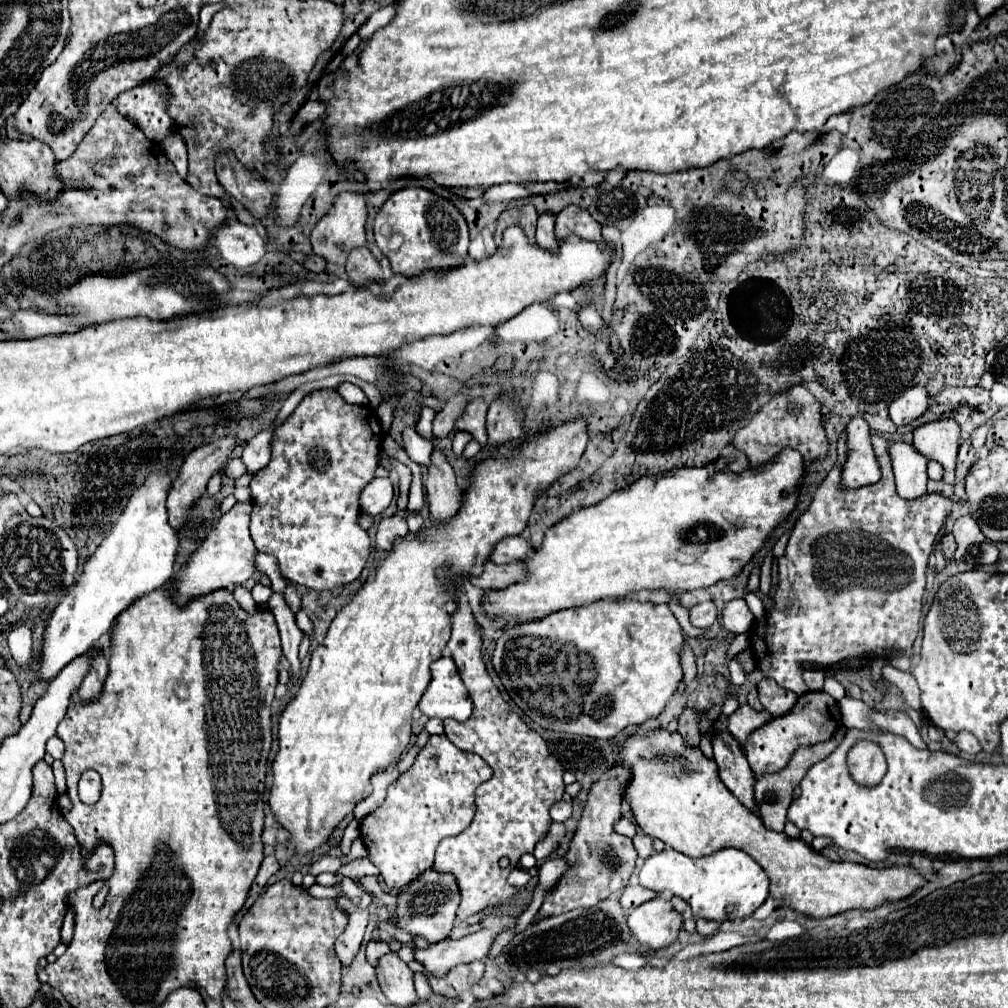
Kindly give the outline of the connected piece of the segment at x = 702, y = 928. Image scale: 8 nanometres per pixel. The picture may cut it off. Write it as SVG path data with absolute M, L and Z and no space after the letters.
M700 918L696 924L698 924L698 934L700 936L710 936L710 934L714 934L720 928L720 922L716 922L716 920Z

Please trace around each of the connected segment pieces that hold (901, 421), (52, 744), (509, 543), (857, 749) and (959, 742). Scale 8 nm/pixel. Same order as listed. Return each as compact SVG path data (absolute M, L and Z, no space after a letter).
M912 386L890 404L890 420L896 426L904 426L920 418L928 408L930 408L928 390L924 386Z
M52 736L48 740L48 744L46 744L46 752L52 754L54 758L62 758L62 754L64 754L64 742L58 736Z
M506 536L492 548L490 560L494 564L508 564L508 562L520 562L526 556L528 556L528 542L522 536Z
M862 740L850 750L848 768L856 782L878 784L886 774L886 758L878 744Z
M958 732L952 742L954 742L954 744L958 746L958 750L964 752L964 754L972 754L972 756L974 756L974 754L978 754L978 752L982 750L978 738L976 738L972 732Z

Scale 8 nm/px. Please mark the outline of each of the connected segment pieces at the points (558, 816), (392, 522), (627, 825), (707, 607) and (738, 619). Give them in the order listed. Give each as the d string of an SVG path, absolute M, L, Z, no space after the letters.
M558 802L556 806L552 806L550 816L554 822L566 822L572 816L572 804L568 802Z
M390 516L380 522L378 534L376 534L376 544L388 552L394 548L394 542L398 538L406 538L406 534L408 534L406 520L402 516Z
M620 818L620 820L614 824L614 830L616 830L618 834L628 836L628 838L634 838L634 834L636 834L636 826L634 826L630 820L626 820L626 818Z
M712 600L700 602L694 608L690 608L690 624L696 628L704 628L704 630L710 628L714 624L716 616L718 616L718 610Z
M736 598L736 600L730 600L726 602L724 610L722 610L722 626L732 632L732 634L744 634L744 632L750 632L750 626L752 626L752 612L750 608L746 606L746 602L742 598Z

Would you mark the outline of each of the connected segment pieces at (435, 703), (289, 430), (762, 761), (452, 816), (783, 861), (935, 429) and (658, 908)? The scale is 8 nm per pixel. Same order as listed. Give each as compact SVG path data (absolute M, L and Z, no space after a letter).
M440 658L432 666L432 682L424 692L418 708L428 718L468 720L472 714L472 700L456 670L452 658Z
M330 388L310 392L298 404L298 408L288 416L288 420L282 426L276 428L274 438L272 438L272 458L270 458L268 466L262 468L260 472L256 472L252 482L250 482L252 506L254 506L252 508L252 520L250 520L250 534L252 534L252 540L254 540L258 552L266 552L266 554L272 554L272 556L278 558L282 576L286 580L290 580L292 584L302 584L302 586L312 588L312 590L328 590L328 588L334 588L334 586L350 584L350 582L354 582L362 574L362 570L364 570L364 566L368 562L368 556L370 556L370 538L368 538L366 530L362 530L360 524L358 524L360 492L362 492L362 488L368 482L374 480L374 470L378 468L380 444L382 444L382 426L380 426L380 418L376 414L376 410L372 410L370 406L352 406L352 404L346 404L342 400L342 396L336 390L330 390Z
M806 692L798 698L794 708L786 716L772 718L770 722L754 730L748 736L748 740L742 744L742 752L756 776L774 774L788 764L790 756L794 754L798 746L810 746L810 744L830 740L840 724L842 724L842 718L840 718L838 702L832 696L824 692Z
M444 734L442 736L430 736L428 744L420 750L416 762L408 772L404 772L396 782L388 786L388 796L384 804L370 816L362 820L362 842L368 850L368 860L380 868L380 874L388 888L404 888L410 884L416 876L432 868L434 862L434 850L440 844L440 840L448 836L458 836L462 830L466 830L474 818L474 794L476 788L492 778L492 768L476 754L462 752L456 748Z
M660 728L648 734L634 734L626 740L618 764L632 770L632 782L624 798L630 802L638 826L648 836L692 858L710 856L722 848L744 850L768 874L770 896L784 900L786 906L806 916L826 918L852 908L872 910L884 902L908 898L926 882L912 866L870 868L854 862L832 862L814 852L804 840L768 830L722 784L716 762L708 760L700 748L686 746L680 734L668 734Z
M938 420L914 430L912 446L926 458L936 460L946 470L946 482L954 484L954 466L958 456L960 426L956 420Z
M656 896L654 900L634 908L628 916L628 926L648 950L660 950L676 942L682 920L682 914L674 910L670 900Z

